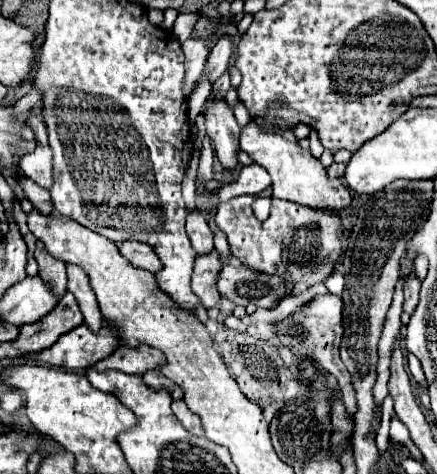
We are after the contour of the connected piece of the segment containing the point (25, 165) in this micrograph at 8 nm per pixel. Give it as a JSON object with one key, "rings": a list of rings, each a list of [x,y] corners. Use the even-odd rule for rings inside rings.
{"rings":[[[31,117],[29,125],[33,125],[33,131],[37,135],[35,137],[37,147],[33,153],[21,157],[19,169],[23,175],[33,179],[39,187],[51,189],[51,185],[53,185],[53,153],[47,143],[47,129],[43,123],[37,121],[37,117]]]}

